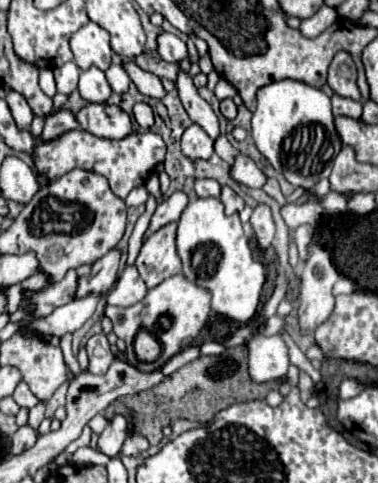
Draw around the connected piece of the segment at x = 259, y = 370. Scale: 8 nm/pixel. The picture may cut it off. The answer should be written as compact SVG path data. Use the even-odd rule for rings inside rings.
M254 334L248 342L248 374L252 382L264 384L286 378L288 372L288 348L284 340L276 336Z

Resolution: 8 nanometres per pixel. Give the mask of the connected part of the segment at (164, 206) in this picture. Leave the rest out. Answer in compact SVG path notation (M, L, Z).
M174 192L172 196L164 198L164 202L160 202L156 212L152 214L152 220L150 220L150 226L148 226L148 232L144 238L148 238L158 228L162 228L170 222L176 222L180 218L182 210L186 208L186 204L188 204L188 196L184 192Z

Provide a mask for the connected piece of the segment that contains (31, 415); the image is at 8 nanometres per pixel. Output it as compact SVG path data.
M38 404L38 406L34 406L34 408L30 408L30 412L28 412L28 424L38 432L38 426L40 426L40 422L42 422L42 418L44 418L44 404Z

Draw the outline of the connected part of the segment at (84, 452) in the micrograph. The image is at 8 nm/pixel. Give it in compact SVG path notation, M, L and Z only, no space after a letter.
M78 448L72 456L72 462L78 466L90 466L90 464L106 464L108 456L96 452L94 448Z

